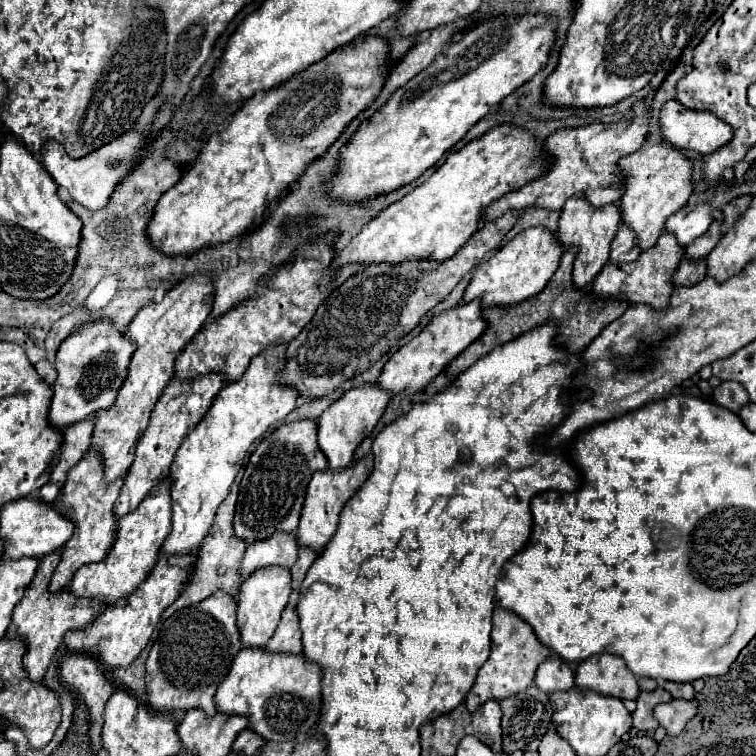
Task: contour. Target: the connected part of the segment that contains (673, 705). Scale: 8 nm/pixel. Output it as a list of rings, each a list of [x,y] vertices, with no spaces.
[[[673,700],[667,704],[655,706],[655,718],[671,736],[681,734],[685,724],[695,714],[697,714],[697,702],[695,700]]]

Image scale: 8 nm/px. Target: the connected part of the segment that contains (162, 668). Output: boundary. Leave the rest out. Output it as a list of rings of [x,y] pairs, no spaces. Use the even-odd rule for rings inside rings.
[[[211,594],[197,606],[183,608],[175,612],[171,618],[167,618],[159,630],[159,636],[149,652],[147,658],[147,704],[155,712],[169,712],[169,714],[179,714],[187,712],[191,708],[203,708],[207,718],[213,718],[217,714],[215,708],[215,690],[219,682],[227,676],[229,666],[235,658],[235,654],[243,648],[241,644],[241,634],[237,630],[237,602],[229,594]]]

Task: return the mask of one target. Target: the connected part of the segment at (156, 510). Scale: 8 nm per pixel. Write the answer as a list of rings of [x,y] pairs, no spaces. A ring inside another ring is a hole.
[[[165,478],[165,482],[159,482],[137,506],[137,510],[125,514],[125,518],[119,518],[119,528],[117,528],[117,540],[109,552],[109,556],[101,564],[87,564],[77,570],[77,574],[71,580],[71,590],[77,596],[89,596],[89,598],[101,598],[105,604],[111,604],[115,598],[123,598],[125,594],[133,592],[153,570],[153,566],[159,560],[157,546],[165,540],[165,534],[171,531],[172,504],[171,486],[173,480]]]

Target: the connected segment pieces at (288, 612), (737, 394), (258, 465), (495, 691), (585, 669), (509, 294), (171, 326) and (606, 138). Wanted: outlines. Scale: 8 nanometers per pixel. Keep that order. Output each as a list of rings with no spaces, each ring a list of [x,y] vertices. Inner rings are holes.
[[[295,608],[283,610],[283,618],[279,622],[279,628],[275,630],[273,638],[267,642],[265,648],[269,652],[291,652],[291,654],[301,652],[301,630],[299,630]]]
[[[721,382],[713,390],[713,398],[719,406],[723,406],[731,412],[739,412],[739,408],[749,402],[749,396],[745,394],[743,386],[737,384],[737,382]]]
[[[315,420],[289,422],[269,432],[251,454],[239,484],[239,502],[233,520],[237,538],[253,544],[271,536],[275,530],[295,532],[309,478],[313,472],[325,470],[327,466],[325,454],[321,454],[321,448],[317,446]]]
[[[495,606],[493,632],[491,632],[491,654],[489,654],[487,662],[479,668],[477,680],[467,694],[467,702],[465,702],[467,708],[473,712],[473,710],[477,710],[477,706],[485,704],[487,700],[501,700],[511,694],[523,692],[529,684],[533,684],[537,666],[541,662],[545,662],[545,658],[549,658],[549,654],[551,654],[551,650],[537,640],[537,636],[533,634],[531,626],[525,620],[521,620],[517,614],[513,614],[501,606]]]
[[[601,654],[583,660],[575,672],[575,684],[621,700],[635,700],[639,696],[635,674],[627,670],[623,658],[613,654]]]
[[[535,226],[519,232],[511,242],[501,246],[489,260],[483,260],[465,292],[463,302],[471,302],[475,298],[483,298],[483,304],[519,304],[531,296],[537,296],[549,282],[549,278],[555,274],[561,254],[565,248],[557,240],[555,232]]]
[[[195,272],[189,278],[181,280],[177,286],[173,286],[161,302],[151,302],[143,306],[129,324],[127,338],[137,344],[137,350],[133,352],[129,364],[129,378],[123,384],[115,404],[107,410],[95,412],[97,424],[91,438],[91,446],[99,450],[103,458],[105,478],[109,482],[127,474],[133,462],[133,450],[137,448],[137,442],[141,440],[141,434],[149,424],[151,410],[155,408],[169,380],[173,378],[175,358],[183,350],[183,346],[197,334],[197,330],[201,330],[207,322],[213,298],[213,278],[209,274]]]
[[[635,102],[631,110],[635,112],[633,120],[619,120],[613,124],[595,122],[595,124],[587,124],[579,128],[559,128],[557,132],[553,132],[545,142],[545,150],[553,156],[549,170],[543,172],[537,180],[525,184],[521,190],[505,194],[501,200],[493,202],[485,210],[483,218],[495,220],[503,216],[507,210],[523,210],[533,204],[547,210],[559,210],[563,208],[565,200],[577,192],[583,192],[587,200],[597,208],[617,202],[624,192],[617,160],[621,156],[627,156],[639,150],[649,130],[649,106],[645,102]]]

